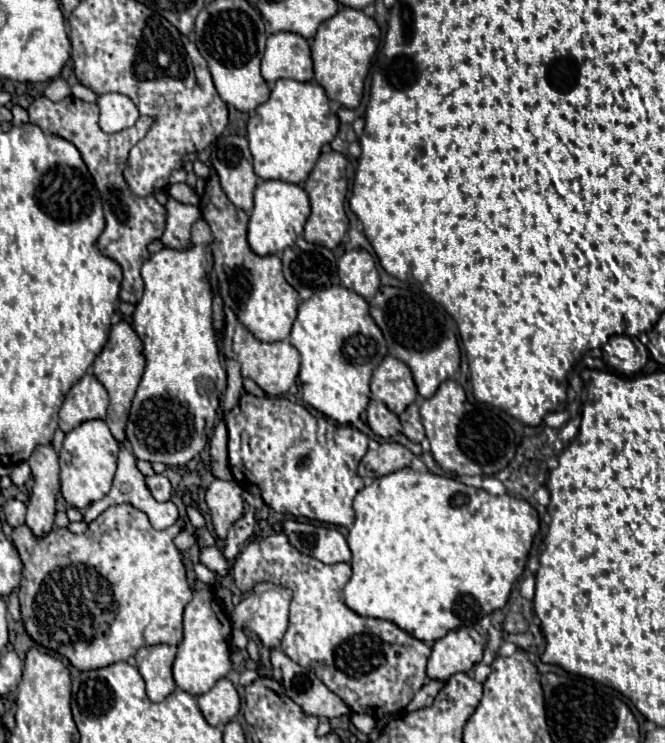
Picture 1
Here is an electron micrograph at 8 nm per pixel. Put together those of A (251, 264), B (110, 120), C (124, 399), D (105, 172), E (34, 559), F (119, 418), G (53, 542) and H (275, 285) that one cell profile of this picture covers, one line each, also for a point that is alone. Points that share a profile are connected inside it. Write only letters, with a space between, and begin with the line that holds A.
A H
B
C F
D
E G

